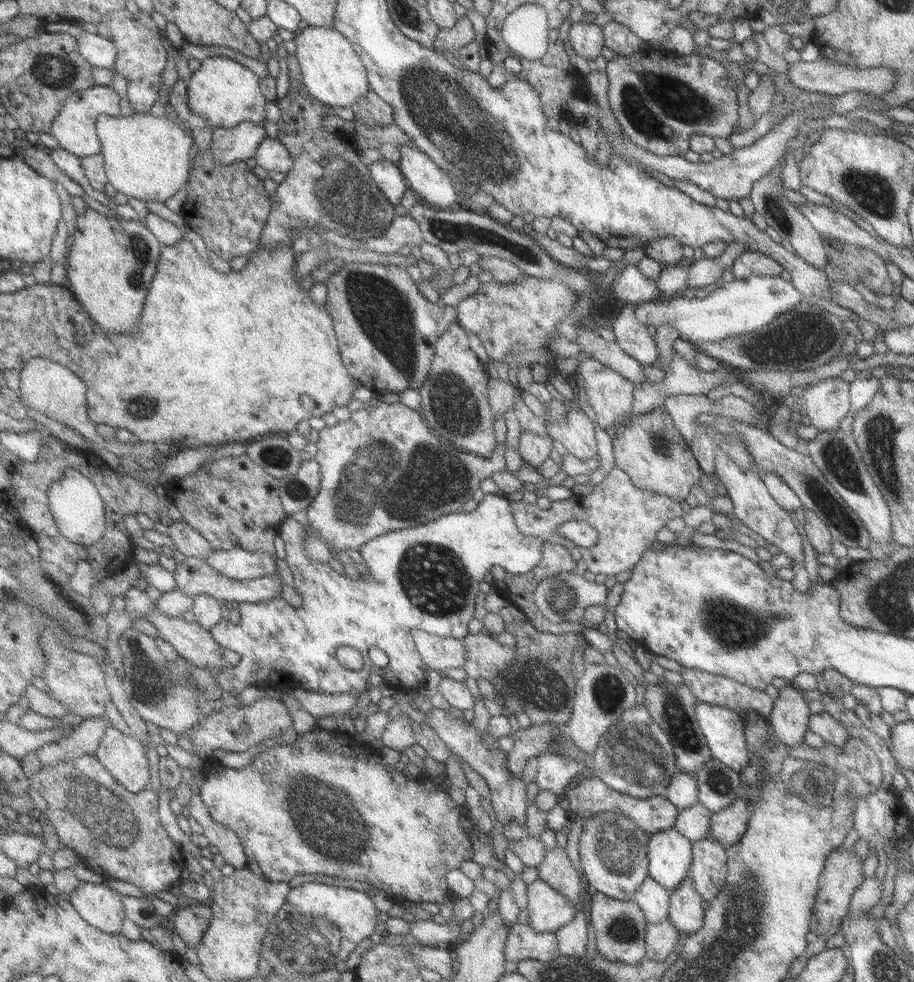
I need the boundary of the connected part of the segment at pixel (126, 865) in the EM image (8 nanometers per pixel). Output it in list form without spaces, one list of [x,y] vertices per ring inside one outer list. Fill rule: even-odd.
[[[84,755],[55,767],[45,767],[28,778],[28,787],[35,789],[47,802],[47,811],[42,813],[55,829],[65,847],[72,848],[83,863],[101,876],[113,876],[129,882],[144,893],[169,891],[175,882],[181,881],[185,870],[184,851],[171,840],[169,832],[159,820],[159,794],[150,788],[139,793],[127,791],[110,775],[95,755]]]

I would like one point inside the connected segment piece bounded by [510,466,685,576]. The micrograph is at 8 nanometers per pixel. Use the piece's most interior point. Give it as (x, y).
(626, 518)

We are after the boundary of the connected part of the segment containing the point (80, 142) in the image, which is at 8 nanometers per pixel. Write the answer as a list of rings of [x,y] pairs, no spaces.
[[[94,86],[87,90],[73,93],[65,102],[61,113],[53,121],[51,134],[60,143],[60,148],[85,158],[95,156],[102,151],[101,140],[97,134],[97,119],[101,115],[121,116],[121,96],[112,87]]]

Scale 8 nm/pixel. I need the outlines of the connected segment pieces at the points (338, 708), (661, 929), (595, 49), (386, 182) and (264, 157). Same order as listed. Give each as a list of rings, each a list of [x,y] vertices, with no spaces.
[[[293,691],[298,705],[321,721],[321,716],[345,715],[357,704],[359,696],[351,694],[317,694],[311,691]]]
[[[667,918],[661,922],[655,922],[655,924],[646,924],[643,937],[644,958],[655,962],[664,961],[672,954],[678,936],[679,932],[669,924]]]
[[[578,21],[570,24],[567,40],[571,50],[585,60],[592,60],[599,56],[603,48],[601,27],[591,23]]]
[[[383,159],[370,165],[373,180],[394,205],[400,204],[407,192],[407,180],[398,163]]]
[[[277,138],[265,139],[258,148],[254,156],[256,160],[256,169],[265,174],[266,172],[284,172],[288,173],[295,164],[293,156],[287,146]]]

